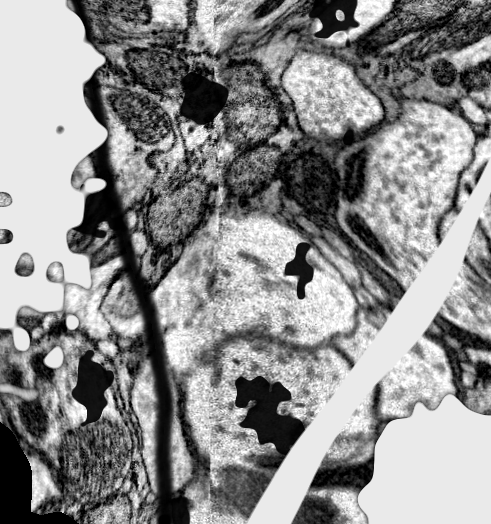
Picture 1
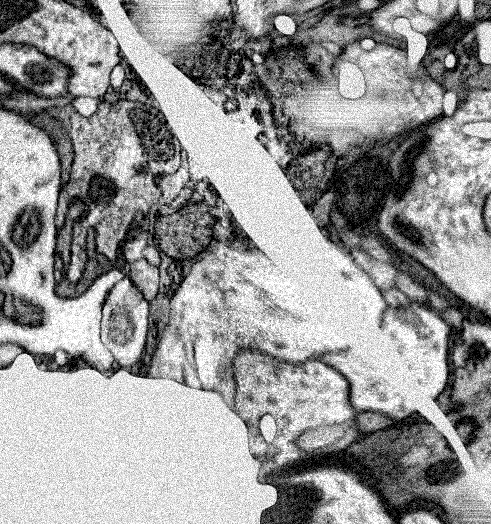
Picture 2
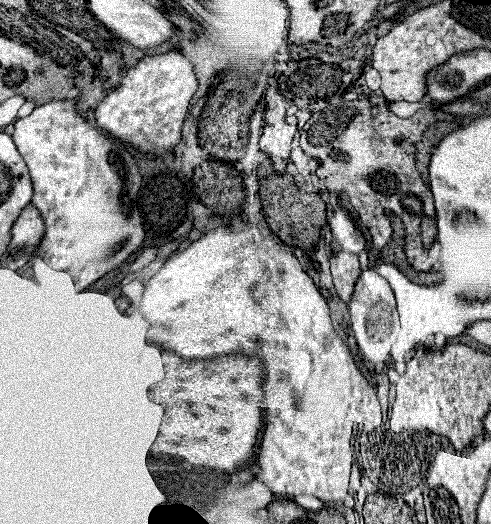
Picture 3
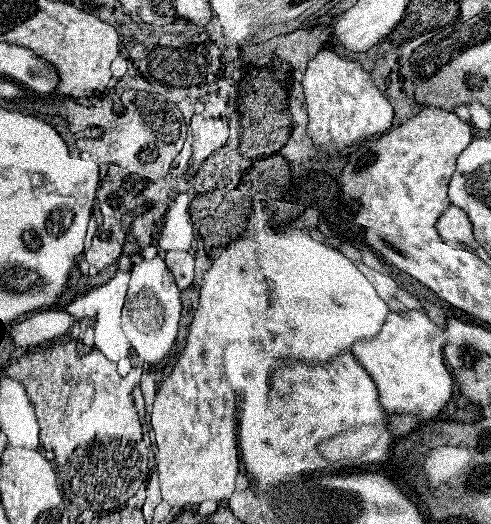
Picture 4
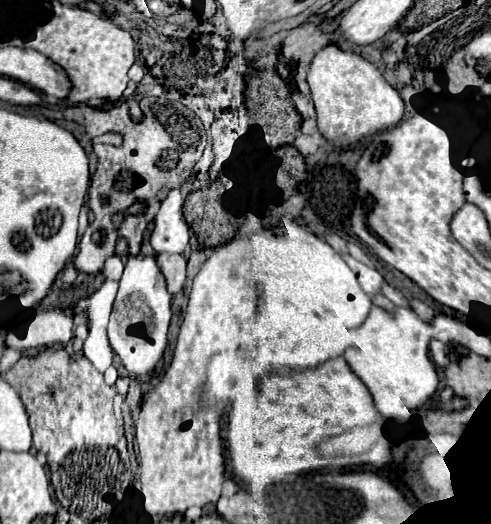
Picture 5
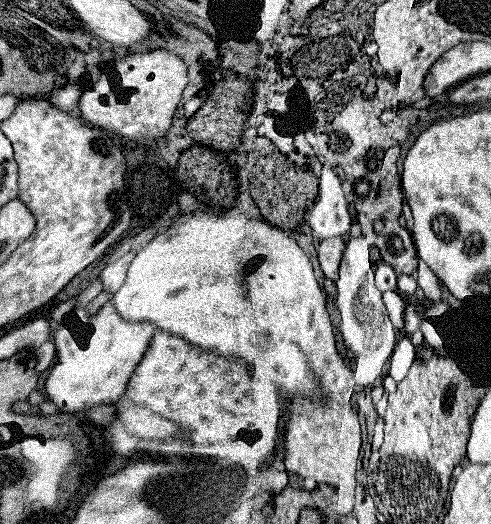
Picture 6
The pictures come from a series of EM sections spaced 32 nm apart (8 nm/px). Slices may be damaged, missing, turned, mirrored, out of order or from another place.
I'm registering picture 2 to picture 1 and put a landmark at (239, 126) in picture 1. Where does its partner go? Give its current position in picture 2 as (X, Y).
(287, 123)

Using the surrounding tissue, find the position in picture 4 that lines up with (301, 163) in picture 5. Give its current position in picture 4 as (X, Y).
(287, 172)

